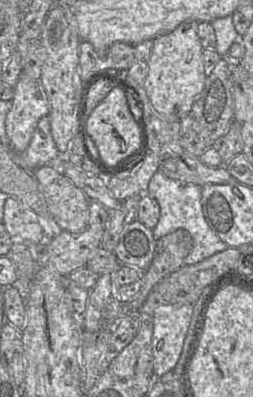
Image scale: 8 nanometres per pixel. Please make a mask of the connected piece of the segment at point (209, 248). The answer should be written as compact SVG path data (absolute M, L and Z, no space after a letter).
M157 171L151 178L147 195L154 198L160 206L160 217L152 229L153 236L159 240L176 230L188 232L192 238L192 249L184 259L184 265L194 265L202 260L229 248L208 225L201 205L202 187L193 183L180 182Z

